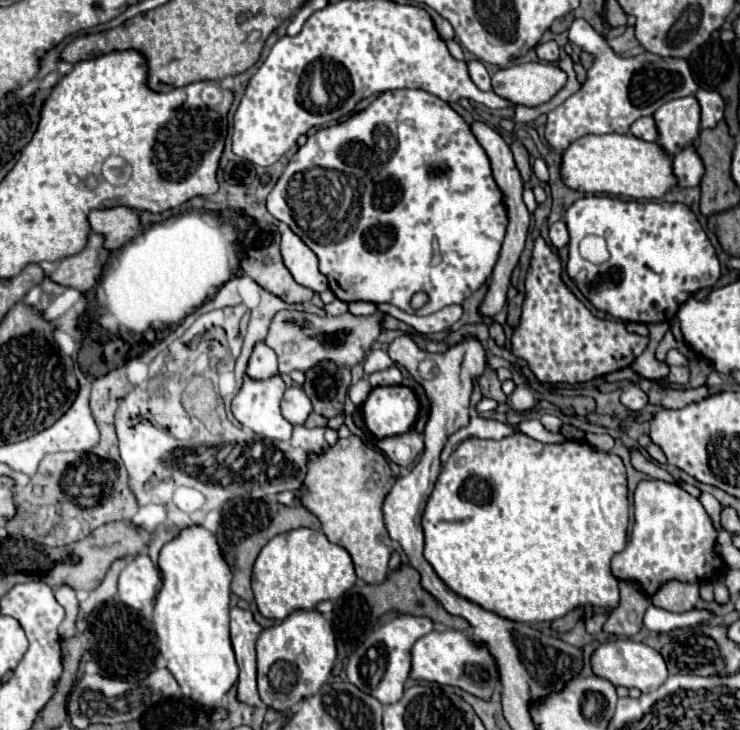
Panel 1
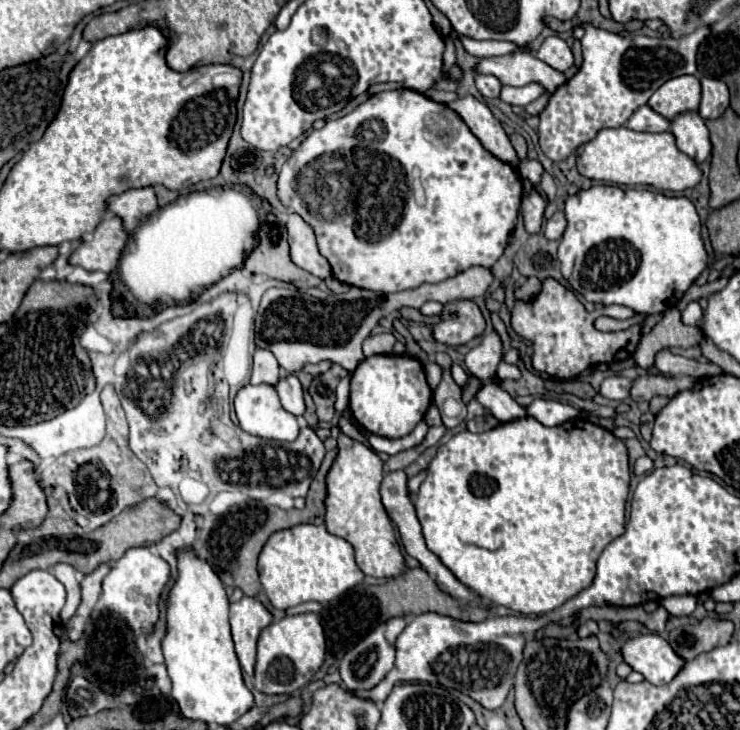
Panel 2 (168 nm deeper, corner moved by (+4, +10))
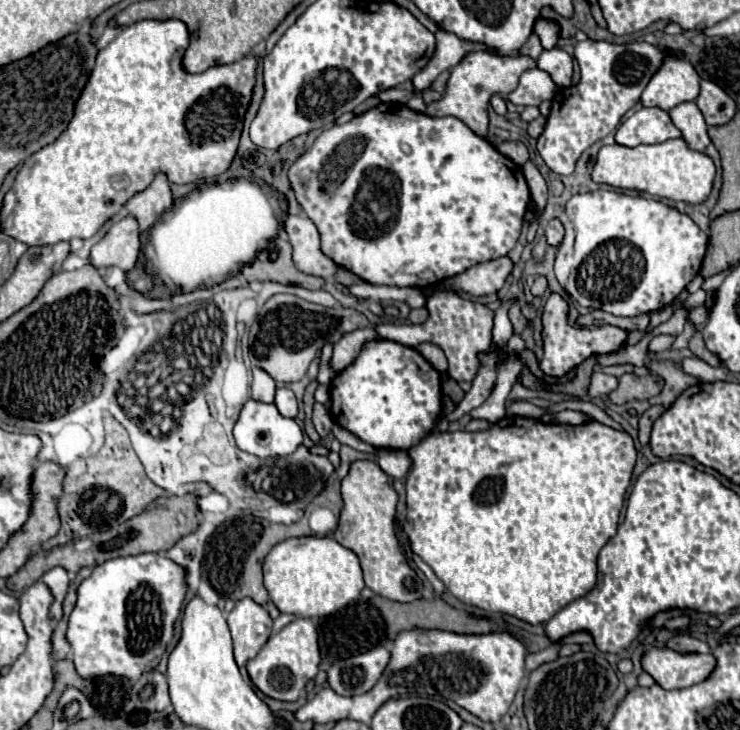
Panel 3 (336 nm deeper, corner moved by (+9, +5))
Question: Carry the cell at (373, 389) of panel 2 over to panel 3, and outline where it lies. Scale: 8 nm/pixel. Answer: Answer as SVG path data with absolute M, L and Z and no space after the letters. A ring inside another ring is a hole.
M372 339L330 383L330 415L376 449L412 449L428 437L442 415L440 373L416 351L396 341Z

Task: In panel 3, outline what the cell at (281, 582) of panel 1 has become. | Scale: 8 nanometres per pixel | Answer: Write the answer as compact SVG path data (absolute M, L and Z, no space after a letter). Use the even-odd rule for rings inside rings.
M296 537L278 543L264 561L264 585L270 593L270 601L280 609L280 613L292 613L296 617L326 617L334 611L354 603L364 589L362 567L354 551L342 547L332 537Z

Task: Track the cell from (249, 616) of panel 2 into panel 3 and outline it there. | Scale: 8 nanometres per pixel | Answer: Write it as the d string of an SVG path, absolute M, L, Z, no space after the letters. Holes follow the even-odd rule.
M244 597L228 613L226 621L232 631L236 663L244 667L246 661L256 657L256 653L268 641L272 629L272 617L262 605Z

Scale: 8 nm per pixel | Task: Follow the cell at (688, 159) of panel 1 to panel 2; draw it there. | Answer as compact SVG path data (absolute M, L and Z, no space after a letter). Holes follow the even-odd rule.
M683 112L671 122L671 132L677 140L677 148L693 158L697 164L705 162L711 152L709 130L699 112Z

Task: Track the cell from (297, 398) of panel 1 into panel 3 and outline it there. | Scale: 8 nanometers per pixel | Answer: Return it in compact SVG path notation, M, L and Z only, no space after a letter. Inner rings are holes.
M280 385L280 387L276 389L276 401L274 401L274 405L278 407L278 411L280 411L284 417L294 419L294 417L298 415L296 397L294 397L294 393L292 393L288 387L284 387L284 385Z

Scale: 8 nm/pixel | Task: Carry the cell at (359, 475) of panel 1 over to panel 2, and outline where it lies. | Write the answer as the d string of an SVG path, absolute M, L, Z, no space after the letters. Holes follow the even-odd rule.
M345 434L337 438L337 456L325 476L325 528L345 538L355 548L355 560L363 574L397 576L403 572L403 556L399 552L391 520L381 504L379 484L383 478L383 462L375 450Z

